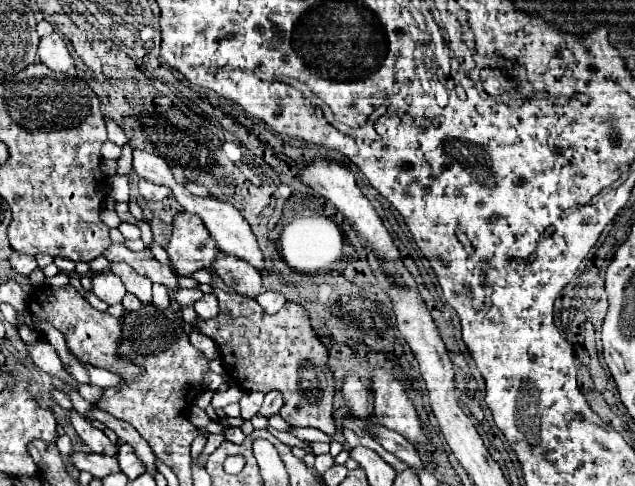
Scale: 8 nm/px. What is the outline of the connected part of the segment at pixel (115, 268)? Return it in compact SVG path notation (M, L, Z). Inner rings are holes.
M114 261L114 263L110 263L110 271L114 275L118 275L122 279L122 283L126 285L126 289L130 293L134 293L142 303L152 301L152 283L146 277L138 275L134 269L130 269L130 265L126 265L122 261Z

